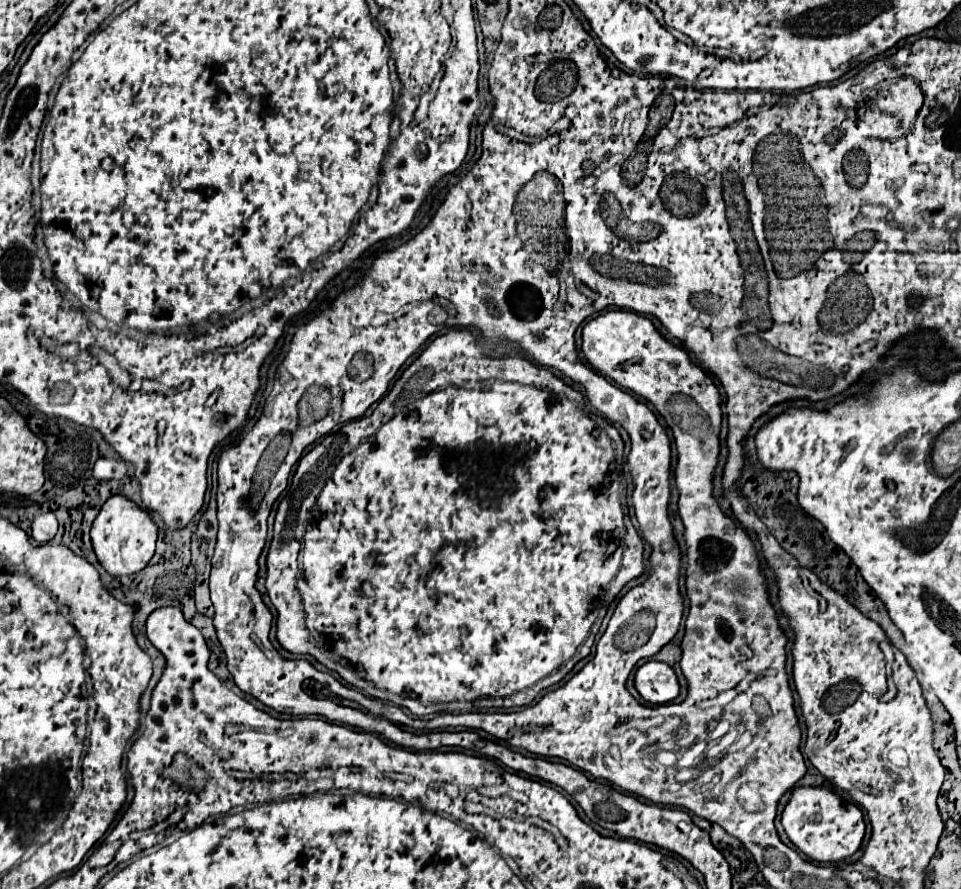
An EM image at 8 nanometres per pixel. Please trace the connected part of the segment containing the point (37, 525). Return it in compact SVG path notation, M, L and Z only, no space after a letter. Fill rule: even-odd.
M52 512L48 514L40 514L32 520L32 538L40 544L46 544L54 538L58 530L58 522L56 522L56 516Z

